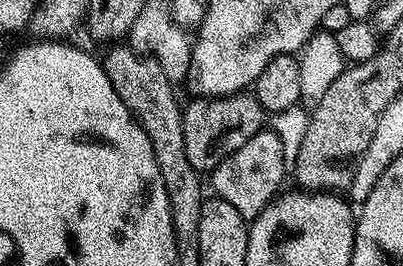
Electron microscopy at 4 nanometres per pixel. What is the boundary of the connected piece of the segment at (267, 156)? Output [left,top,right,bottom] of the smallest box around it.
[209,128,287,220]

